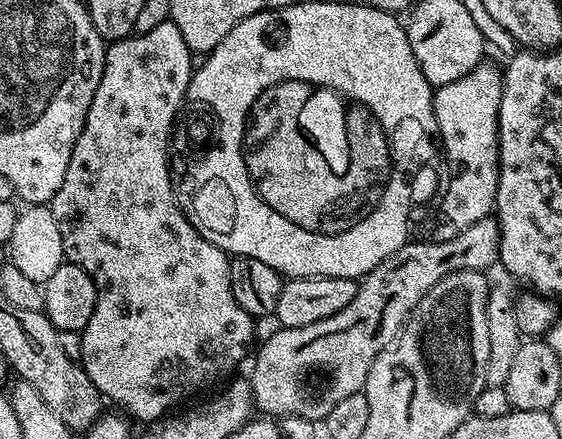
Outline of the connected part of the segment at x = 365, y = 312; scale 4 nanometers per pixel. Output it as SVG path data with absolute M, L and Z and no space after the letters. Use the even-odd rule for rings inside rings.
M495 215L486 218L478 218L474 226L466 226L462 234L454 234L454 238L445 240L421 239L421 244L409 242L404 244L397 252L390 254L374 270L370 270L367 276L359 281L354 302L338 314L330 318L322 318L318 322L310 322L310 326L298 326L297 328L277 327L264 340L260 349L257 347L256 361L252 364L250 381L253 390L255 407L264 412L268 418L280 418L285 414L290 416L301 416L313 422L320 422L330 414L334 406L347 398L350 394L364 391L364 383L370 374L370 366L382 350L391 348L392 344L408 321L408 315L426 298L426 294L446 274L454 274L462 270L474 270L484 272L491 264L495 265L500 258L500 223L496 221Z

